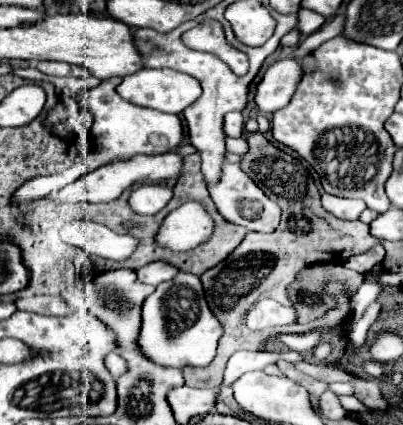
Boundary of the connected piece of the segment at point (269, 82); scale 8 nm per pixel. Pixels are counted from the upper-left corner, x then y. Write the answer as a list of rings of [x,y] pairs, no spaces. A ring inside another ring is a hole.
[[[292,58],[268,66],[254,92],[254,102],[258,110],[270,116],[276,110],[284,108],[290,102],[292,94],[296,92],[296,84],[300,76],[302,76],[300,62]]]

